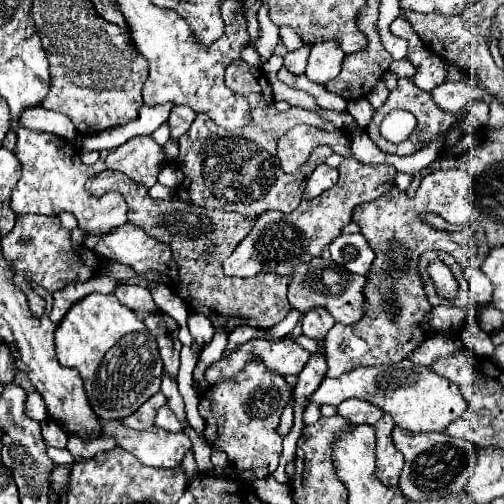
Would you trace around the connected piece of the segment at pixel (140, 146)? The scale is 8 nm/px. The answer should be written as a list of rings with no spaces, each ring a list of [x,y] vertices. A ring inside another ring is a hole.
[[[135,137],[113,149],[105,163],[109,169],[121,171],[149,189],[157,183],[157,175],[165,165],[165,153],[161,153],[161,145],[153,137]]]

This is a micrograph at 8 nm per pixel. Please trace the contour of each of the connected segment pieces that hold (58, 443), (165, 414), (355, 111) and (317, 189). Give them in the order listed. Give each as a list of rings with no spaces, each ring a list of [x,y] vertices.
[[[45,419],[41,423],[41,429],[43,429],[43,439],[49,447],[65,447],[67,445],[69,435],[57,423],[53,423],[53,419]]]
[[[161,407],[161,409],[157,411],[155,425],[157,425],[157,427],[163,427],[163,429],[167,429],[167,431],[183,431],[183,429],[185,429],[185,423],[179,421],[169,407]]]
[[[361,97],[357,101],[349,101],[347,111],[351,113],[351,117],[355,119],[355,123],[361,131],[365,131],[369,127],[369,121],[373,119],[373,113],[369,113],[369,101],[365,97]]]
[[[317,165],[315,171],[311,173],[311,177],[307,179],[307,187],[305,187],[305,193],[303,193],[303,201],[309,201],[309,199],[315,199],[319,197],[323,191],[331,189],[337,181],[337,169],[333,167],[327,167],[327,165]]]

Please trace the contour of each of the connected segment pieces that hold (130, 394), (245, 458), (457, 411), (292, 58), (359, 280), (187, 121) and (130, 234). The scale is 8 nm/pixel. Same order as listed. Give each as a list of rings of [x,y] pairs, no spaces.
[[[93,293],[75,303],[55,331],[55,349],[61,365],[79,371],[89,403],[103,421],[129,417],[161,387],[163,363],[155,337],[115,295]]]
[[[251,357],[233,381],[211,385],[199,401],[199,413],[205,419],[205,437],[213,449],[223,449],[229,461],[239,469],[253,469],[257,479],[273,475],[281,457],[283,437],[277,435],[279,415],[291,397],[291,385],[265,365],[259,357]]]
[[[403,359],[393,365],[379,365],[379,367],[357,367],[343,377],[329,379],[325,377],[319,389],[311,395],[311,403],[319,405],[339,405],[345,399],[361,399],[381,407],[389,413],[401,429],[407,431],[445,431],[449,423],[453,423],[465,409],[465,399],[461,389],[433,373],[433,369],[423,365],[413,365],[409,359]]]
[[[303,45],[301,49],[285,55],[285,67],[295,75],[303,75],[307,59],[309,59],[309,45]]]
[[[317,257],[313,261],[307,261],[305,265],[297,265],[293,269],[293,275],[289,279],[289,303],[293,309],[299,313],[307,313],[309,309],[325,307],[335,321],[353,325],[363,317],[363,289],[365,289],[367,279],[355,273],[349,273],[341,269],[341,265],[333,263],[331,259]]]
[[[185,105],[181,107],[173,107],[171,109],[171,115],[169,115],[169,129],[171,129],[171,139],[179,139],[187,129],[189,125],[193,123],[195,119],[195,111],[193,109],[187,109]]]
[[[125,223],[117,229],[111,229],[109,233],[105,235],[89,235],[89,233],[83,233],[83,243],[85,247],[93,249],[95,253],[111,259],[111,261],[119,261],[131,269],[135,269],[137,273],[143,273],[147,269],[159,269],[161,273],[169,273],[169,277],[175,275],[175,263],[171,259],[171,249],[167,243],[161,243],[159,239],[155,237],[149,237],[141,227],[137,225],[131,225],[131,223]]]

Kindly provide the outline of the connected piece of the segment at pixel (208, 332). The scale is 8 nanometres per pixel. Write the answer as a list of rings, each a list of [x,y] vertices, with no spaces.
[[[191,313],[191,315],[189,315],[189,331],[191,331],[193,339],[197,341],[197,345],[199,345],[201,349],[211,343],[213,333],[215,333],[211,321],[209,321],[205,315],[201,315],[201,313]]]

